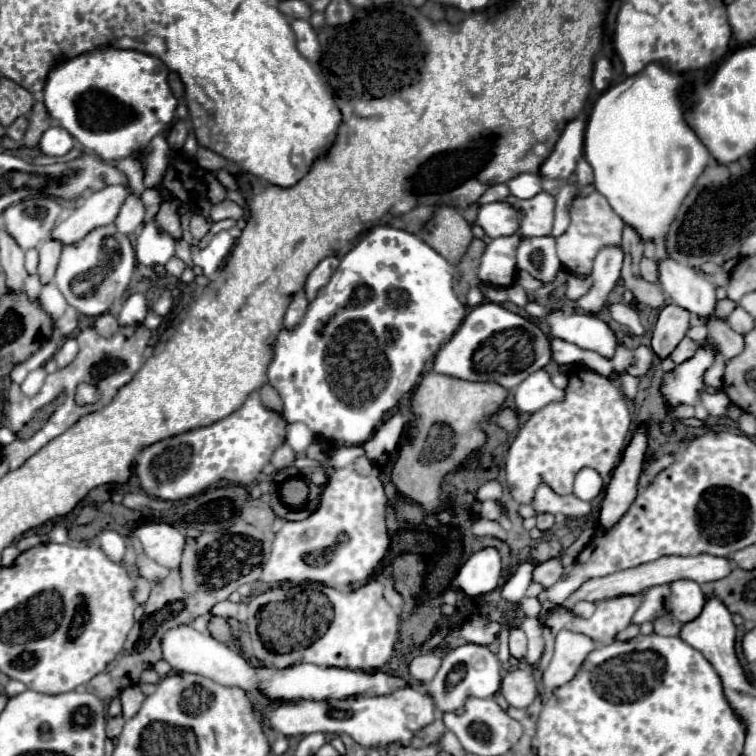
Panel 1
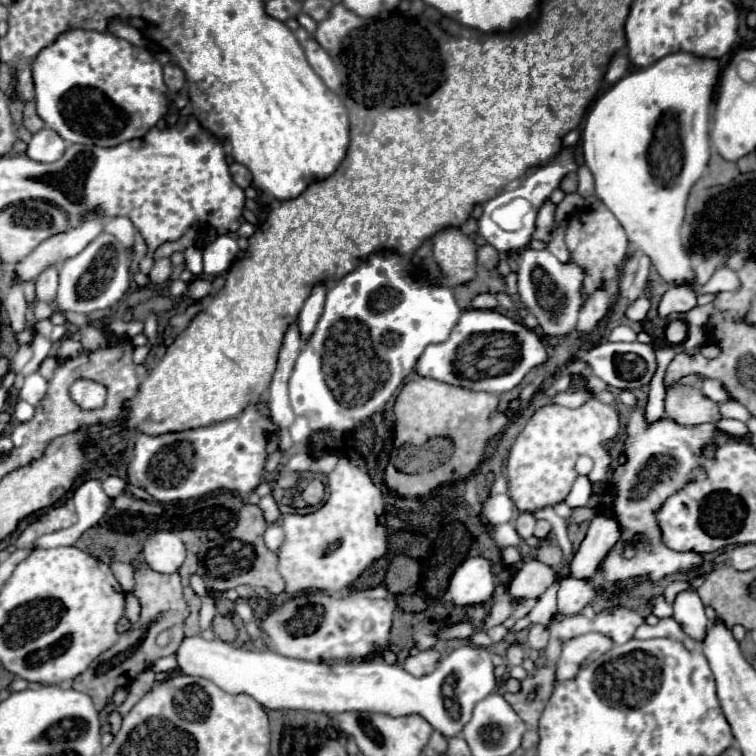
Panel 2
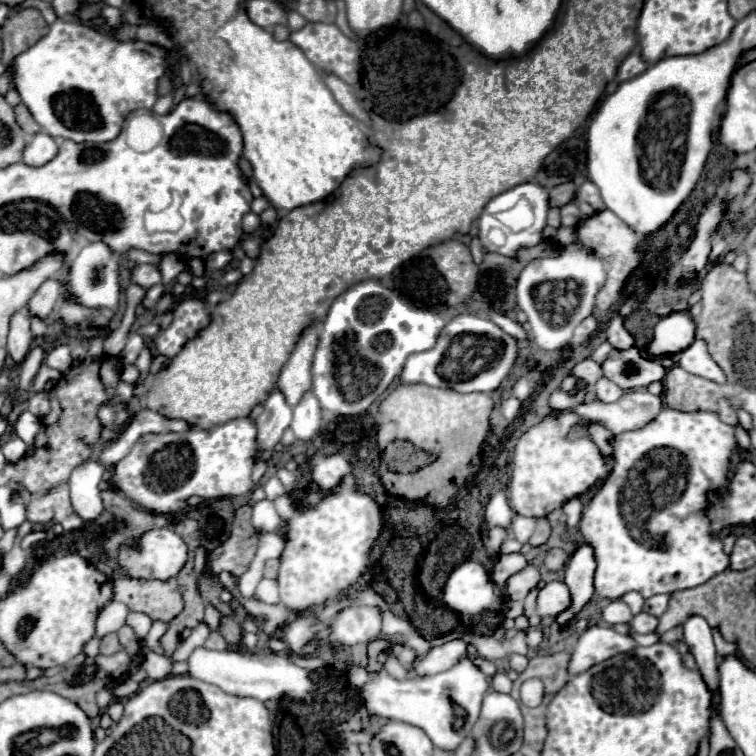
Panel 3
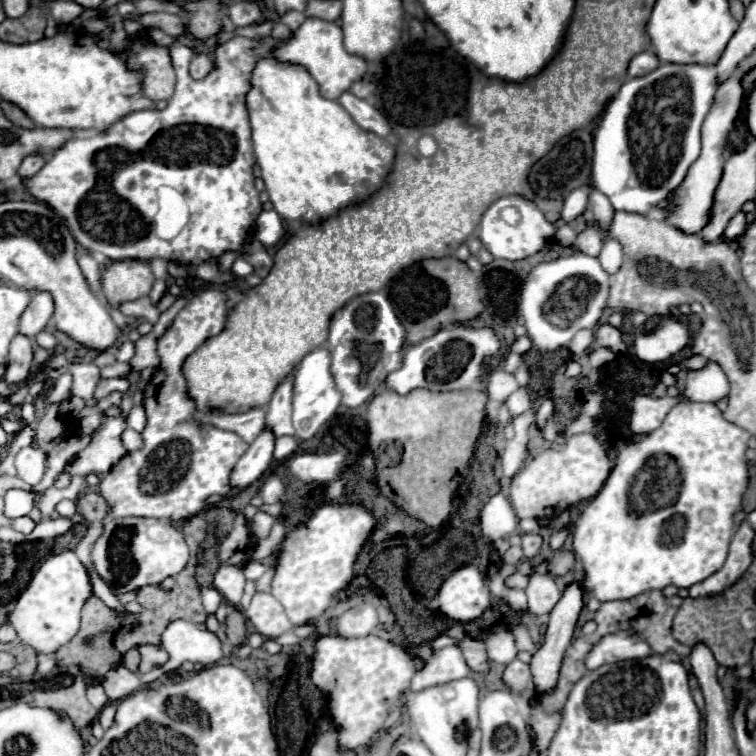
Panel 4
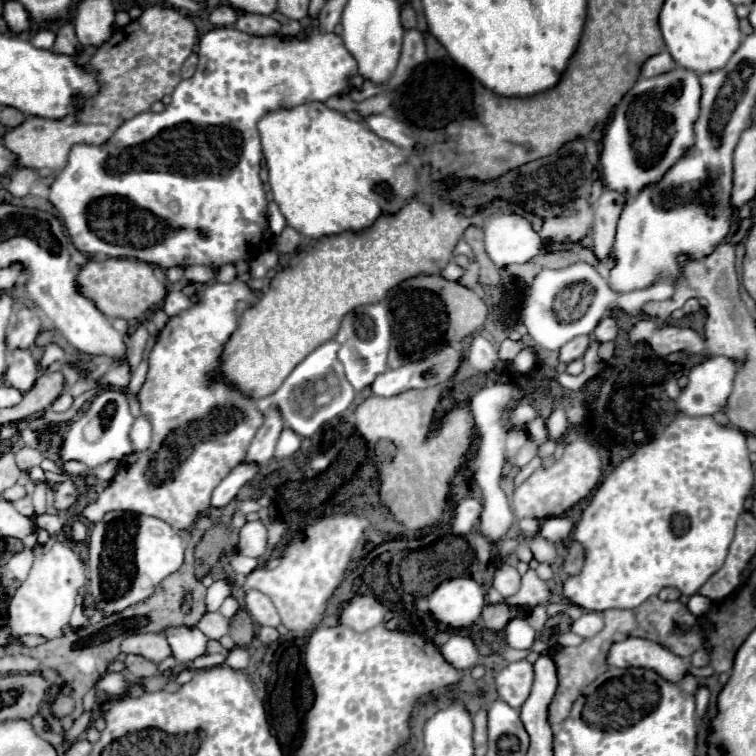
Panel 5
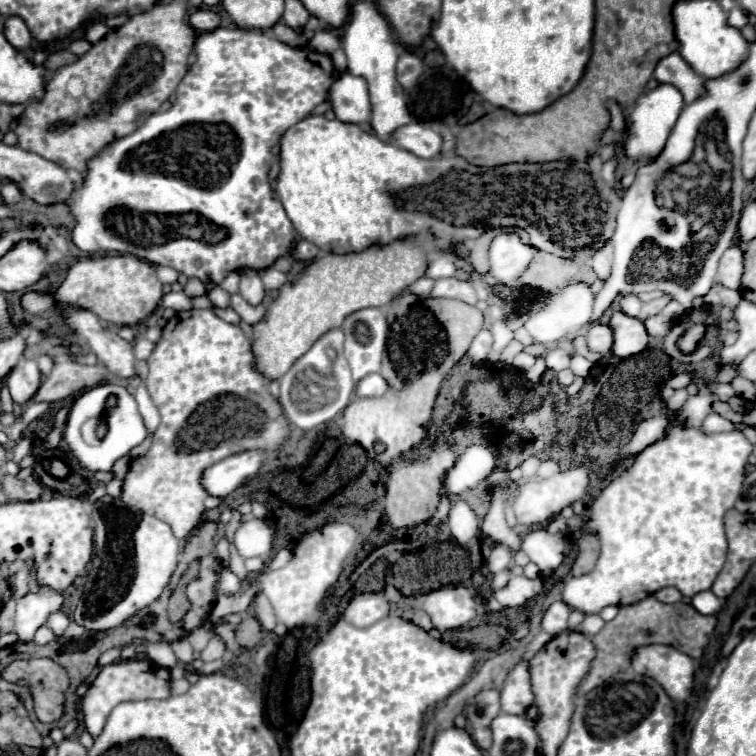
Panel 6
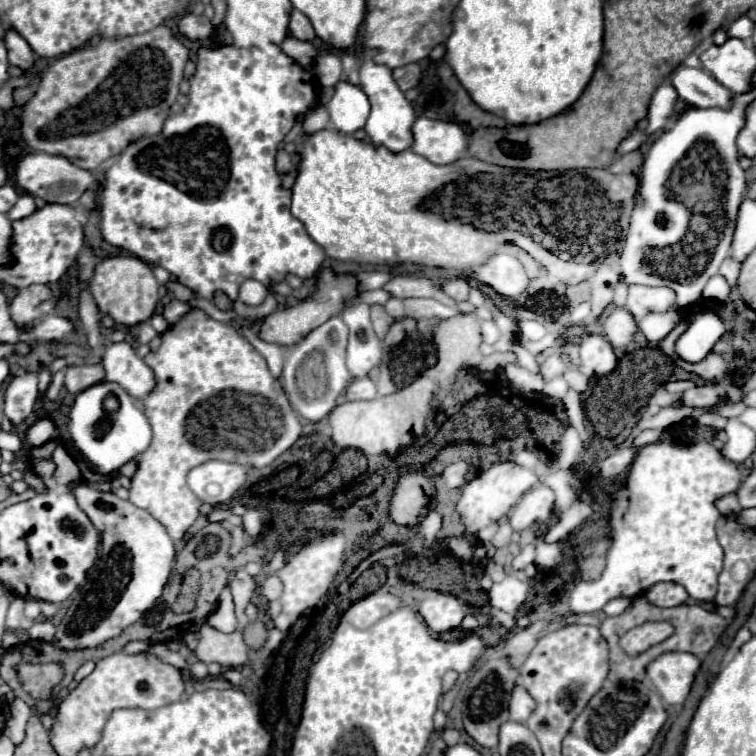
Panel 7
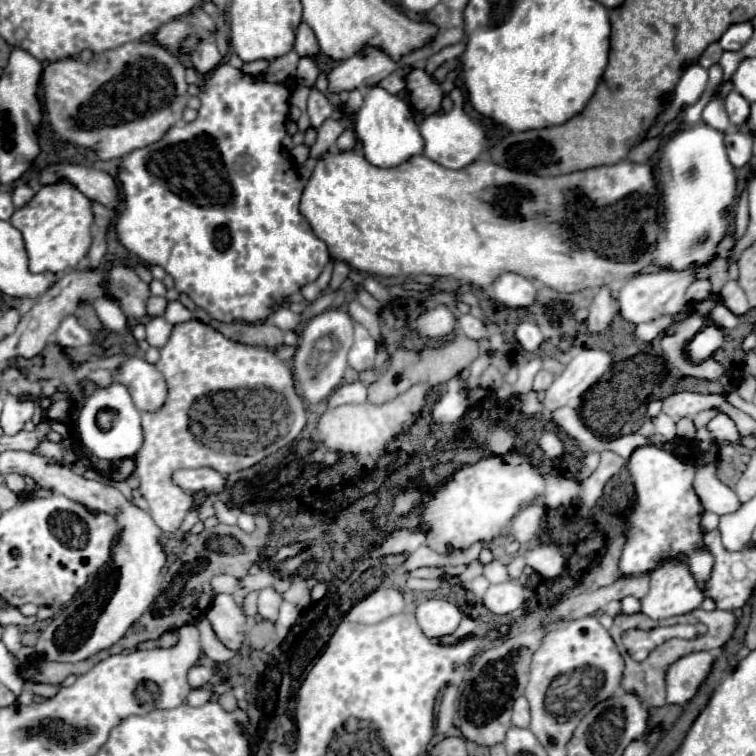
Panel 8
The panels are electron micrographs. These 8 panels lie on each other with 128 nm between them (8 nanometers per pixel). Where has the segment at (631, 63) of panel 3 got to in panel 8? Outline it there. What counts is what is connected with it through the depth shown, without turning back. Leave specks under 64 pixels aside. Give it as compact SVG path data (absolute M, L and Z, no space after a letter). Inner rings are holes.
M730 90L726 96L724 96L724 106L726 106L726 112L728 112L728 118L734 126L742 126L744 120L748 118L748 112L750 112L750 102L746 98L742 98L736 90Z

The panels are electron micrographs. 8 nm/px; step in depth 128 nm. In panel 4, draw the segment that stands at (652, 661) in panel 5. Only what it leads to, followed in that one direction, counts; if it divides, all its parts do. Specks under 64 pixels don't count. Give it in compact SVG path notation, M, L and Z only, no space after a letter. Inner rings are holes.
M606 634L598 642L594 642L592 650L586 654L584 664L588 670L596 670L602 664L622 662L632 658L644 658L650 654L650 646L638 636L620 636L620 634Z

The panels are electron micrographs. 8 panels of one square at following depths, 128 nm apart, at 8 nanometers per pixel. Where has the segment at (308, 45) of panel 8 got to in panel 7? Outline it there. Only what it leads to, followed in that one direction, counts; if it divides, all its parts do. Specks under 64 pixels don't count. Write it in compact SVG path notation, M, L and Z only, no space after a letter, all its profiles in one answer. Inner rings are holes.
M292 10L292 14L290 14L290 34L300 40L314 40L316 38L310 20L300 10Z

